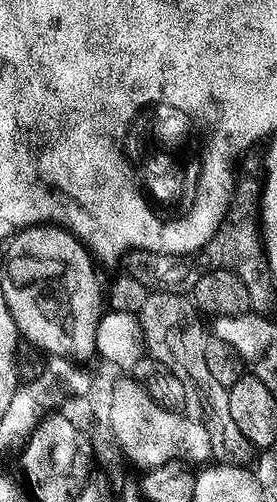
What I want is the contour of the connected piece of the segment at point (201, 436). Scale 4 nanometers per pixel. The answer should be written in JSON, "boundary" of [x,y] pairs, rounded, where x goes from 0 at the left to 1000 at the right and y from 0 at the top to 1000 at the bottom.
{"boundary":[[[480,753],[440,757],[397,789],[390,835],[433,888],[455,900],[458,918],[509,936],[570,932],[570,916],[596,924],[617,920],[682,920],[697,908],[762,914],[758,875],[740,843],[682,837],[643,817],[592,813],[567,805],[527,775]]]}

